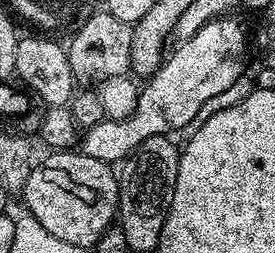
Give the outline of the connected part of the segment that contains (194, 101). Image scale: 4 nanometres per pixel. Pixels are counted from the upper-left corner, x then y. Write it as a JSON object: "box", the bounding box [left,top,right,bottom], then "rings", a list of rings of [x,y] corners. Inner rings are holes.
{"box":[79,16,249,164],"rings":[[[222,16],[216,20],[211,20],[202,26],[194,36],[178,43],[178,47],[170,51],[163,64],[140,89],[138,101],[129,117],[125,120],[104,118],[93,127],[86,129],[79,143],[81,151],[87,157],[96,158],[97,161],[117,164],[133,153],[145,138],[170,135],[175,133],[175,130],[189,125],[194,119],[196,121],[203,104],[225,91],[232,83],[236,82],[243,71],[246,71],[245,58],[247,56],[247,44],[249,48],[249,38],[248,35],[246,38],[240,22],[231,17]]]}

